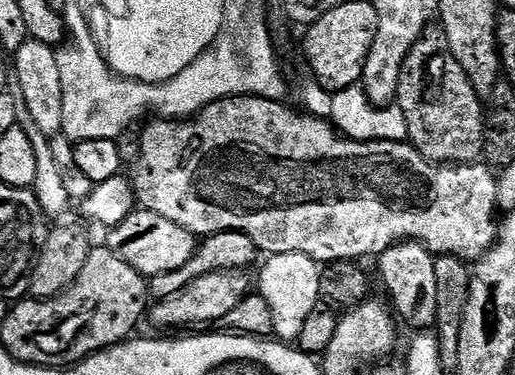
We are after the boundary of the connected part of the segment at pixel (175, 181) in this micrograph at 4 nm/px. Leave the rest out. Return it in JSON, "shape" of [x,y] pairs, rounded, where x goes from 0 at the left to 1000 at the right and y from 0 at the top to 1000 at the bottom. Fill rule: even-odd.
{"shape":[[[452,253],[445,261],[425,264],[416,275],[406,275],[392,288],[383,304],[365,315],[299,315],[299,328],[289,328],[282,339],[282,352],[274,360],[274,416],[266,424],[266,437],[258,445],[258,467],[254,464],[254,485],[258,512],[264,520],[264,539],[272,544],[283,563],[299,563],[309,568],[313,579],[324,579],[328,589],[340,589],[351,605],[375,619],[384,632],[404,632],[408,627],[423,627],[429,616],[470,616],[487,632],[487,643],[495,643],[495,653],[509,672],[540,680],[542,675],[588,675],[602,680],[606,691],[621,696],[625,704],[652,701],[656,693],[699,693],[699,680],[724,680],[724,685],[738,685],[751,661],[763,656],[767,648],[781,643],[800,643],[804,648],[817,648],[831,659],[835,669],[849,680],[883,680],[889,691],[905,696],[924,696],[934,688],[938,672],[955,659],[961,645],[961,584],[957,595],[957,560],[967,560],[969,544],[965,536],[965,480],[967,469],[940,432],[920,429],[917,435],[897,435],[893,440],[850,440],[839,435],[833,424],[823,424],[819,413],[806,400],[792,379],[761,381],[759,376],[720,376],[718,381],[699,381],[695,371],[672,371],[668,360],[654,347],[645,325],[629,317],[619,317],[612,307],[598,301],[583,301],[575,307],[561,285],[551,285],[551,272],[536,264],[509,264],[503,253]]]}

